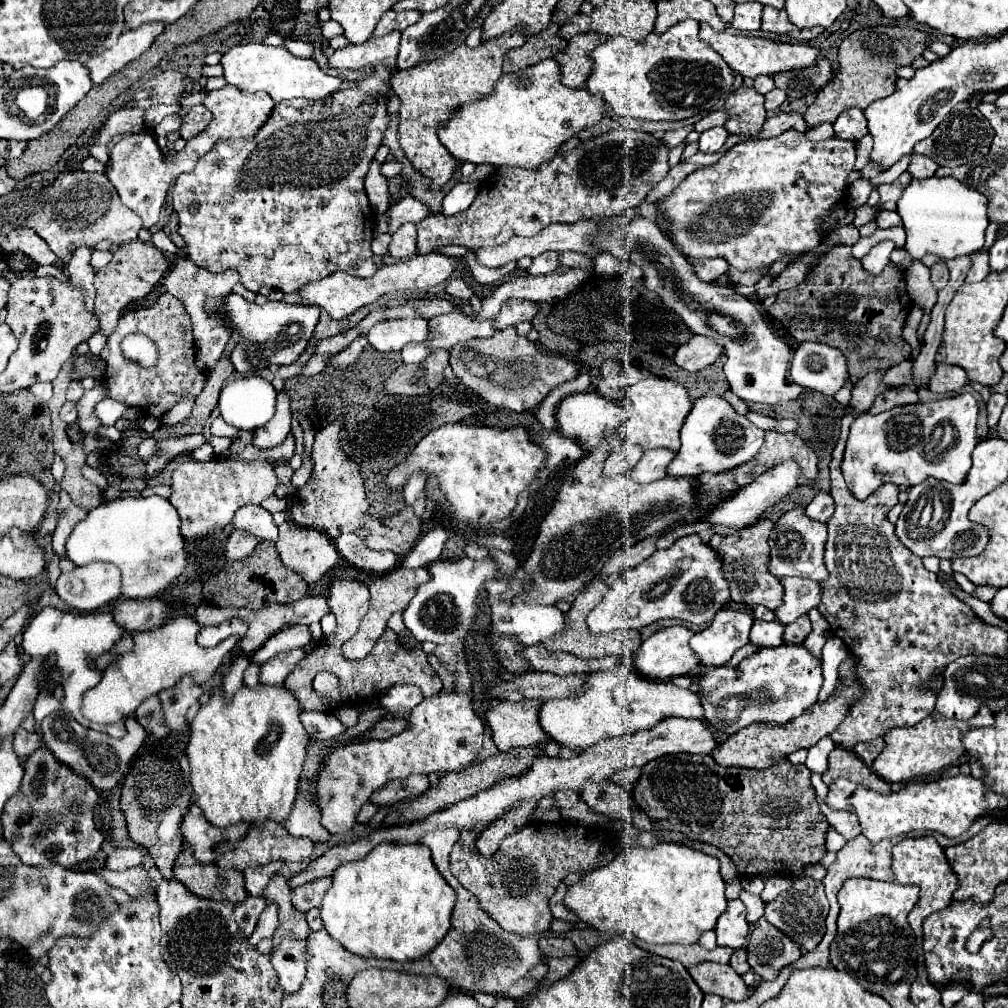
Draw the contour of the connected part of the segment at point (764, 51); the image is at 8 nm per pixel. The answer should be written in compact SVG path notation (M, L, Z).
M702 22L700 24L700 40L704 40L712 50L716 50L726 64L742 74L742 76L772 76L776 72L784 72L784 70L792 70L792 68L804 68L804 66L812 66L818 58L820 52L808 44L790 44L790 42L774 42L768 38L754 38L754 36L744 36L744 34L732 34L728 30L724 32L714 32L710 24Z

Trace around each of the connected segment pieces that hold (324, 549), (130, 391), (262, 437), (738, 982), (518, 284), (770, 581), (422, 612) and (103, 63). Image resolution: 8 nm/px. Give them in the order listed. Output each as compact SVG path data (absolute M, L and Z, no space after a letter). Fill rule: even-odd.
M284 522L278 526L280 536L276 542L282 562L298 572L306 582L316 582L340 558L334 542L316 528Z
M162 294L154 306L128 312L120 318L116 330L108 338L106 346L100 352L100 358L106 360L106 388L108 398L118 400L126 406L140 408L144 414L162 420L174 404L182 400L196 400L204 388L206 374L196 366L196 350L194 350L194 334L192 320L184 310L184 304L172 294ZM128 334L144 334L158 348L158 362L154 368L144 368L138 362L126 358L122 354L122 340Z
M280 392L277 396L274 418L266 424L266 428L258 428L254 432L254 448L270 450L280 446L292 430L291 419L290 400L284 392Z
M700 962L692 966L690 976L700 986L704 994L716 994L726 1000L746 1000L750 996L748 986L744 984L742 976L732 970L728 964L718 962Z
M560 266L556 272L546 274L546 276L530 276L530 274L526 274L526 276L514 276L508 282L500 284L488 298L482 300L482 308L480 308L480 312L472 314L472 320L482 322L482 320L494 318L500 312L504 300L510 300L510 298L524 298L524 300L534 300L534 302L538 300L538 302L548 302L548 304L560 302L566 296L570 296L584 280L586 280L586 272L582 268L566 268L566 266Z
M760 520L760 524L756 528L748 528L748 532L740 532L740 536L716 534L710 538L710 548L716 550L720 554L720 558L724 560L722 570L730 584L730 594L732 594L734 602L744 602L750 606L762 604L770 610L776 610L782 604L782 596L784 596L782 584L776 576L770 574L768 569L770 560L768 540L773 529L774 522Z
M468 556L460 560L438 560L430 568L432 580L422 584L416 596L410 600L404 610L404 624L414 634L418 642L436 642L436 644L456 644L466 638L472 630L474 616L478 610L478 594L484 588L484 582L494 578L496 562L492 558L472 560Z
M148 22L134 30L126 30L112 48L104 50L100 56L94 56L90 64L86 64L90 68L92 82L100 84L108 76L124 68L128 62L136 60L140 54L144 54L150 48L154 38L162 34L162 30L164 30L162 22Z

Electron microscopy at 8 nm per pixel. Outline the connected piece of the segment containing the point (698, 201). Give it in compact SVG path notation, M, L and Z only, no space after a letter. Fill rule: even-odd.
M786 130L774 138L738 142L712 164L688 174L678 188L656 202L656 216L670 220L670 234L676 248L688 260L706 260L720 256L738 270L762 270L784 256L798 256L816 248L822 240L820 218L832 212L836 204L848 200L848 176L854 172L856 144L852 140L830 138L810 142L802 132Z

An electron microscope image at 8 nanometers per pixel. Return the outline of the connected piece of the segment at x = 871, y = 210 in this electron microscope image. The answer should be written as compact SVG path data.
M868 204L860 206L860 208L856 210L856 218L854 218L854 226L856 226L856 228L860 228L862 224L866 224L866 222L874 220L874 216L876 216L878 208L880 208L880 204L876 204L876 206L868 206Z

